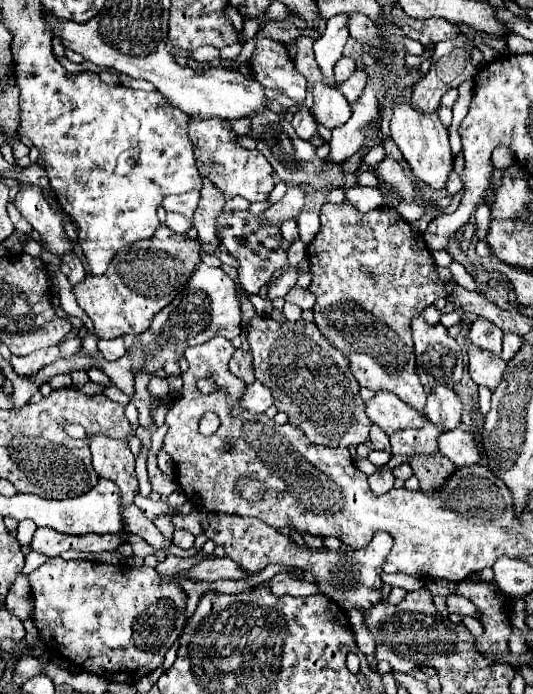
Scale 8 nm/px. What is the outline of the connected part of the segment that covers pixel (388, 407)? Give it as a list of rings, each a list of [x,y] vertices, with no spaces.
[[[378,392],[376,398],[368,400],[366,416],[372,420],[372,424],[380,426],[388,436],[404,428],[422,428],[426,422],[414,408],[404,404],[392,392]]]

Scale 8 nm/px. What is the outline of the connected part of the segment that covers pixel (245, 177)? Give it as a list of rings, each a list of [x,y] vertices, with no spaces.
[[[190,116],[188,122],[188,136],[194,146],[194,156],[196,156],[196,168],[200,176],[212,180],[216,188],[224,194],[226,200],[234,196],[242,196],[248,202],[266,202],[270,190],[274,188],[274,178],[272,178],[272,166],[268,160],[258,150],[246,150],[240,146],[238,134],[226,126],[226,120],[200,120],[200,116]]]

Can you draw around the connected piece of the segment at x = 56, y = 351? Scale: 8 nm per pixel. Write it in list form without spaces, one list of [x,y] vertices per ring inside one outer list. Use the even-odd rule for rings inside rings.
[[[50,346],[46,350],[38,350],[30,356],[22,356],[22,358],[16,358],[12,356],[10,364],[14,368],[14,372],[18,376],[24,376],[24,378],[32,378],[36,376],[44,366],[48,366],[50,362],[54,362],[56,358],[60,356],[60,348],[58,346]]]

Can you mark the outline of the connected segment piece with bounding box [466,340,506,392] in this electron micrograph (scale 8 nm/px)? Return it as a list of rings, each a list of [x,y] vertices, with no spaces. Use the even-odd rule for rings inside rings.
[[[466,340],[466,344],[468,344],[468,356],[470,356],[470,376],[472,376],[474,384],[486,386],[490,392],[494,392],[502,380],[506,362],[496,354],[474,348],[474,344],[470,340]]]

